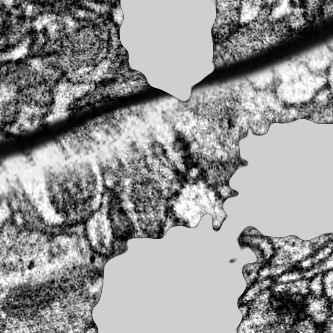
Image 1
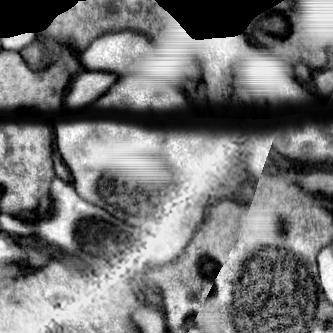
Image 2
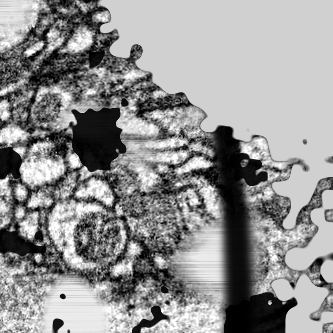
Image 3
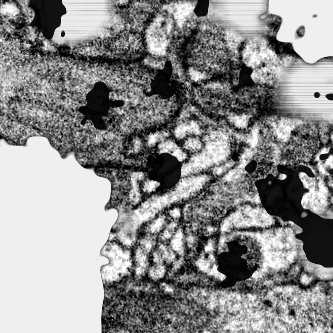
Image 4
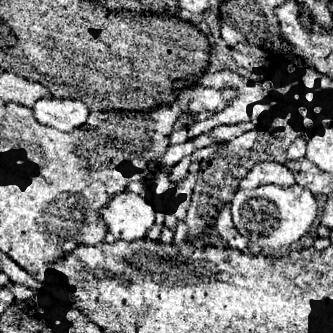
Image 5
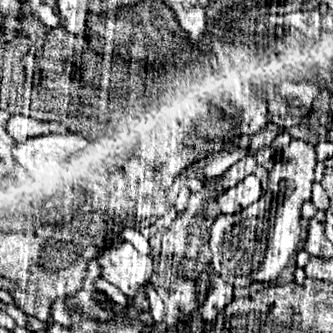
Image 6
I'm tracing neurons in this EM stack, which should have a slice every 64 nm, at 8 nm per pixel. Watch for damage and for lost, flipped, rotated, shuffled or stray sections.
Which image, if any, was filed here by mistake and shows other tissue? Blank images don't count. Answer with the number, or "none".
2

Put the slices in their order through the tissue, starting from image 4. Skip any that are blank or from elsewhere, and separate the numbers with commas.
4, 5, 3, 1, 6

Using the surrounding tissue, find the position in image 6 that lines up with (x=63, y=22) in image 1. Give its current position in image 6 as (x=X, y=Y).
(x=255, y=17)

